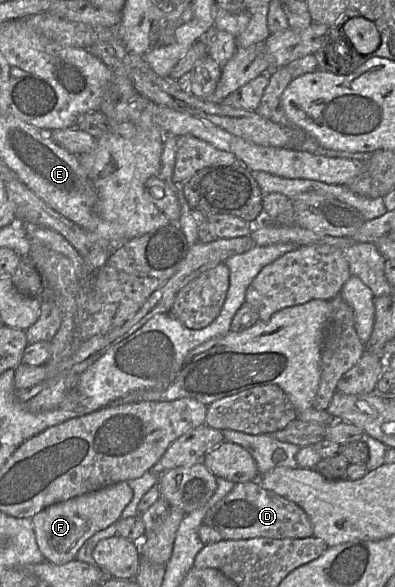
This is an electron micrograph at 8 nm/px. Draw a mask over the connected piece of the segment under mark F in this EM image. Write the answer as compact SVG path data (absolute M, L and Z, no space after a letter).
M126 481L50 505L32 517L37 545L46 561L62 565L76 559L80 547L96 532L116 523L133 490Z

